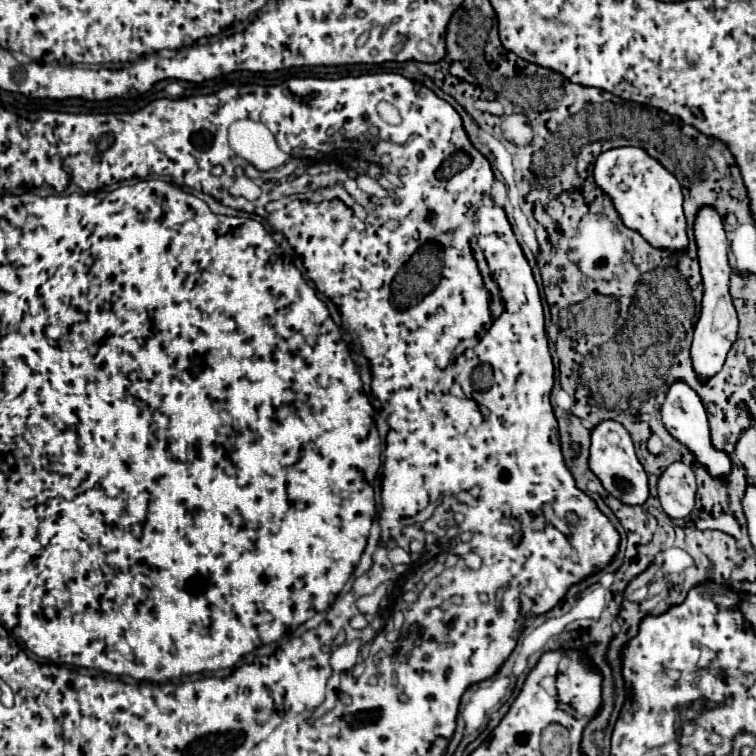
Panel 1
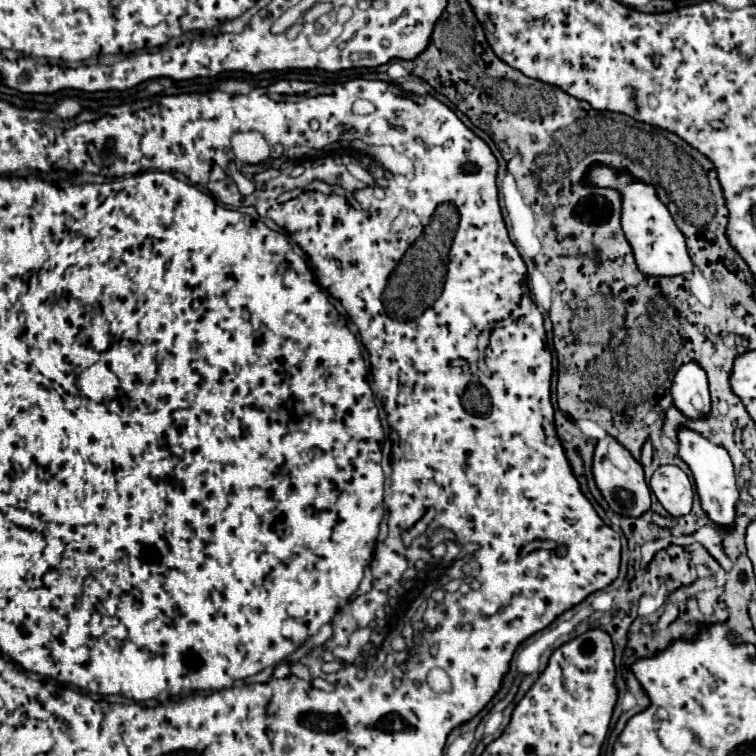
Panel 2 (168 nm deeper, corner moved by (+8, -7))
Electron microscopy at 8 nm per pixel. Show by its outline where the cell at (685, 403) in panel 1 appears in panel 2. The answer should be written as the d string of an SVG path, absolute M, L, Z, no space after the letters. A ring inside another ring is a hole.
M678 428L678 456L688 464L696 490L702 500L702 508L720 526L730 526L736 516L736 500L738 500L738 488L734 482L734 468L728 452L722 446L716 446L708 442L702 434L694 432L692 428Z

